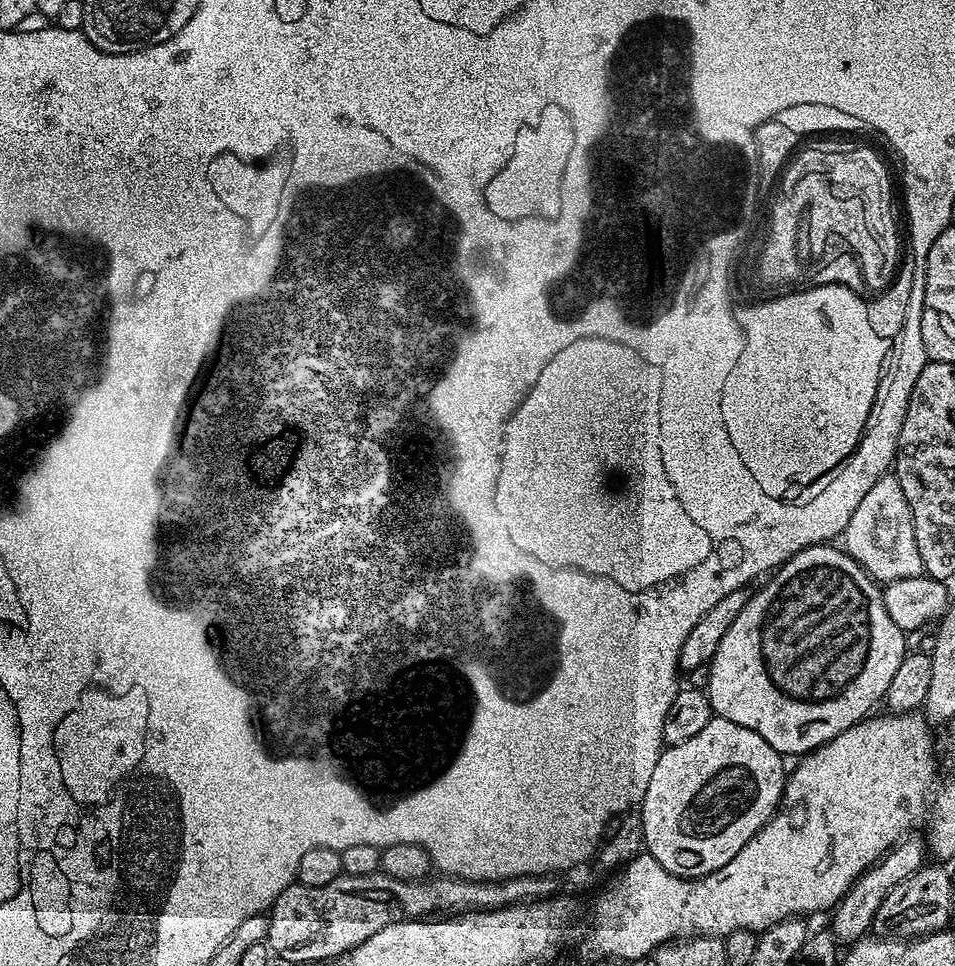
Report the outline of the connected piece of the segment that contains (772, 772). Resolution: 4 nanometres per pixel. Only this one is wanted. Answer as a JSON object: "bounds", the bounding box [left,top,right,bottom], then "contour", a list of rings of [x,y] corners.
{"bounds":[638,715,786,878],"contour":[[[713,715],[712,720],[706,722],[706,727],[698,734],[694,734],[694,738],[690,738],[686,742],[667,745],[661,751],[658,762],[654,766],[654,774],[650,777],[650,786],[646,786],[644,799],[638,805],[640,825],[644,831],[643,847],[646,849],[647,855],[655,858],[666,870],[670,870],[670,874],[685,878],[702,878],[706,874],[726,866],[726,862],[730,862],[730,858],[734,858],[734,854],[738,854],[738,850],[742,850],[742,846],[746,846],[746,842],[750,842],[750,838],[754,838],[754,834],[758,834],[758,830],[762,830],[762,826],[768,823],[772,813],[781,807],[786,779],[784,763],[786,763],[785,757],[776,752],[774,746],[770,746],[770,742],[766,742],[766,738],[758,738],[758,734],[754,734],[754,730],[746,730],[746,726],[738,726],[738,722],[730,722],[717,715]]]}

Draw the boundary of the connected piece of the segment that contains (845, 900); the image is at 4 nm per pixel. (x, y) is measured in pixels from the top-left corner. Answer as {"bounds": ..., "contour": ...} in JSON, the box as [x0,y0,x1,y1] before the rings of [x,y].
{"bounds":[830,834,926,946],"contour":[[[909,834],[898,841],[878,863],[868,868],[863,876],[856,880],[851,890],[840,899],[839,904],[831,913],[831,916],[833,915],[832,925],[830,925],[832,935],[844,946],[851,946],[856,941],[865,939],[872,932],[872,924],[876,921],[878,906],[882,906],[886,894],[890,894],[890,890],[894,890],[894,886],[898,886],[898,882],[910,878],[910,874],[914,874],[924,867],[925,863],[926,844],[921,837],[919,840],[916,834]]]}

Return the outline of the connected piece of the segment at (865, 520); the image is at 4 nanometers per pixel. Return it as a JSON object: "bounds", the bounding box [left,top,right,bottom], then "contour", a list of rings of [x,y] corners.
{"bounds":[842,474,925,582],"contour":[[[894,474],[878,478],[870,490],[858,502],[850,522],[846,522],[842,533],[843,551],[854,559],[864,571],[877,582],[901,580],[925,575],[922,554],[918,554],[918,542],[914,538],[912,511],[902,494],[902,482]]]}

